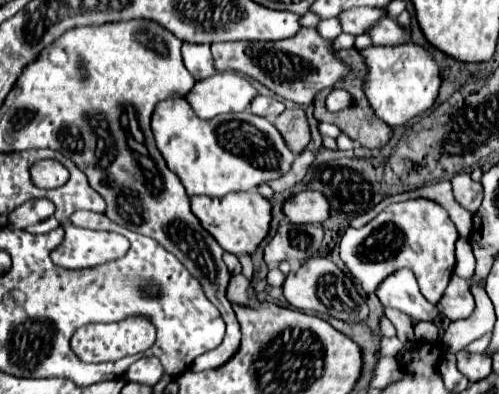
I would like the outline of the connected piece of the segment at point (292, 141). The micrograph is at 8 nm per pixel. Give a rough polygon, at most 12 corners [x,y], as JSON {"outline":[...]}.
{"outline":[[286,109],[274,125],[294,153],[310,143],[304,109]]}

